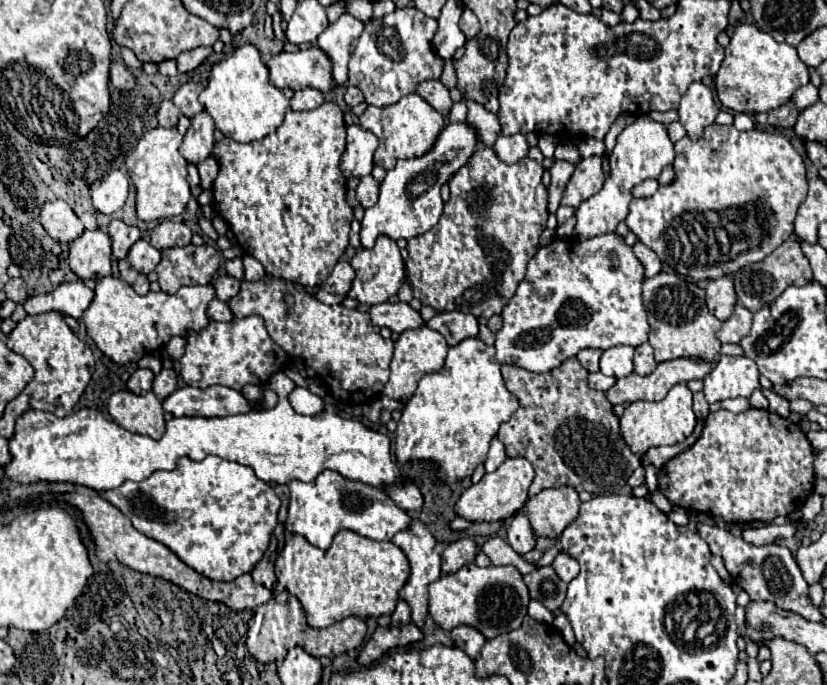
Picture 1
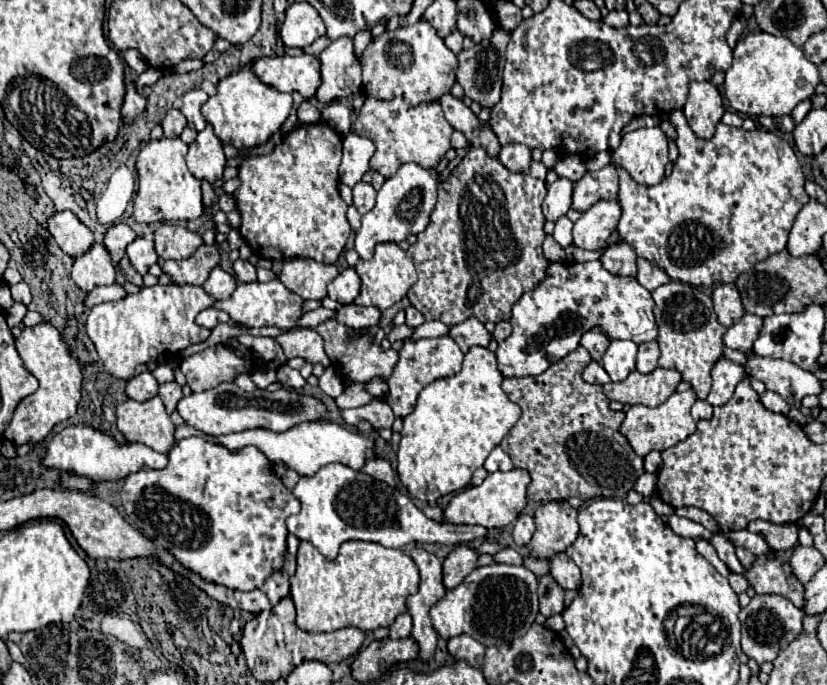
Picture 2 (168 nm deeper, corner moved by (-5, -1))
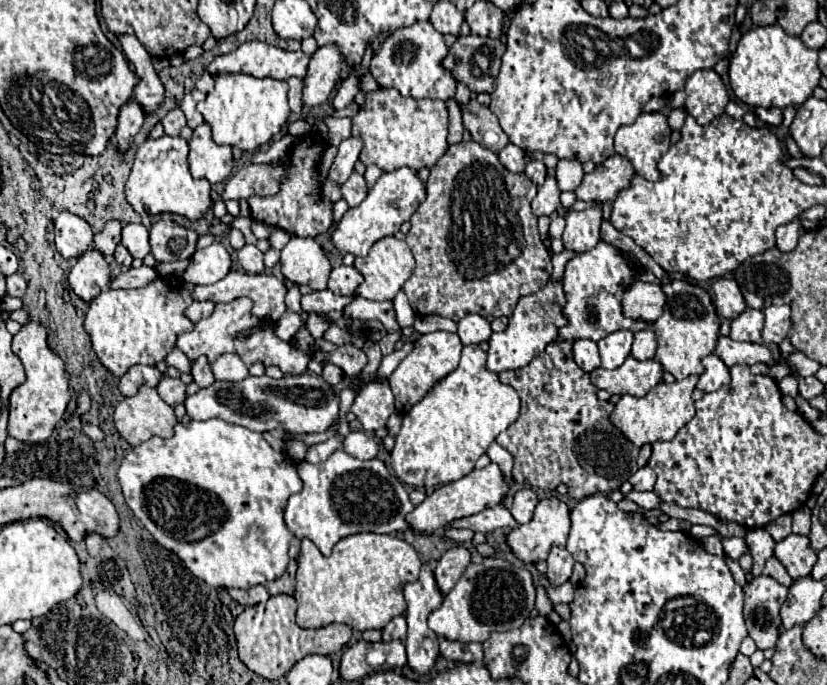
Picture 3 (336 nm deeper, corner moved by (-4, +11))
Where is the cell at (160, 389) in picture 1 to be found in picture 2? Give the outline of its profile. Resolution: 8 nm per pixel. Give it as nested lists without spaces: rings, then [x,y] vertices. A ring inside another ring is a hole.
[[[167,382],[167,384],[163,384],[163,386],[159,388],[159,396],[161,396],[163,404],[165,404],[167,414],[171,414],[171,412],[175,410],[177,402],[183,398],[183,394],[181,394],[181,386],[179,386],[177,382]]]

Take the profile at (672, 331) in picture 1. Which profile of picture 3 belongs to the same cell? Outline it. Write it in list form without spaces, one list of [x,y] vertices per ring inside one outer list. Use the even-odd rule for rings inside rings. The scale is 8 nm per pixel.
[[[672,280],[668,284],[662,284],[662,290],[666,294],[666,304],[664,314],[654,324],[654,332],[658,338],[654,360],[658,360],[662,368],[676,380],[684,380],[690,374],[702,374],[702,358],[714,352],[720,336],[720,320],[714,310],[712,298],[702,286],[686,280]]]

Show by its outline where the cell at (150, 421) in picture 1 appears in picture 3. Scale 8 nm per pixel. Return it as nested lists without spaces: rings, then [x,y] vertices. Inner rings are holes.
[[[142,386],[134,396],[122,398],[114,410],[114,424],[128,444],[138,446],[152,436],[172,438],[176,424],[174,408],[168,406],[156,388]]]

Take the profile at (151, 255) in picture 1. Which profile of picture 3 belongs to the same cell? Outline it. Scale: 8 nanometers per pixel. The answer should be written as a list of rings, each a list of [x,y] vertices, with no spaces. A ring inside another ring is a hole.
[[[126,224],[122,228],[122,244],[134,258],[144,258],[150,252],[148,228],[144,224]]]

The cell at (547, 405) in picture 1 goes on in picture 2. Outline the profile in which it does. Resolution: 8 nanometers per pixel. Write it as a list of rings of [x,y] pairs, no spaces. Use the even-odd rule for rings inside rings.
[[[583,346],[567,354],[549,366],[543,374],[535,378],[505,378],[503,392],[511,402],[519,404],[523,414],[511,432],[503,438],[501,448],[511,456],[515,468],[527,470],[531,482],[527,486],[527,498],[533,502],[551,502],[567,500],[571,496],[581,498],[583,502],[591,498],[617,498],[625,500],[627,492],[633,488],[635,480],[643,474],[643,458],[639,458],[629,446],[627,438],[619,434],[619,426],[625,418],[623,412],[613,412],[609,408],[609,398],[601,392],[597,384],[587,384],[581,378],[583,368],[591,362],[591,356]]]

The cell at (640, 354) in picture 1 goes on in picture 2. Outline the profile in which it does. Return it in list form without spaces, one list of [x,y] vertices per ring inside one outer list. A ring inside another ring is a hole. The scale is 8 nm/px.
[[[645,342],[639,344],[639,352],[637,352],[637,372],[641,374],[649,374],[657,368],[657,360],[659,360],[659,346],[657,342]]]

